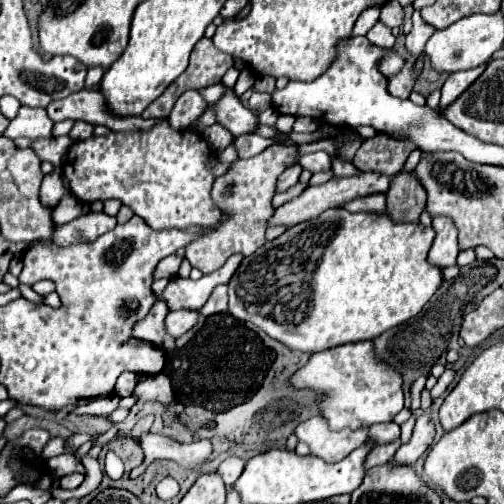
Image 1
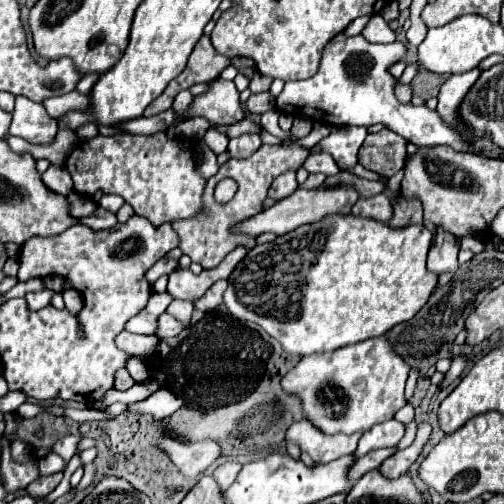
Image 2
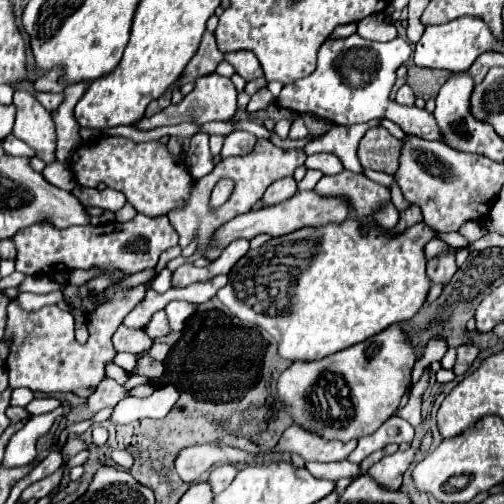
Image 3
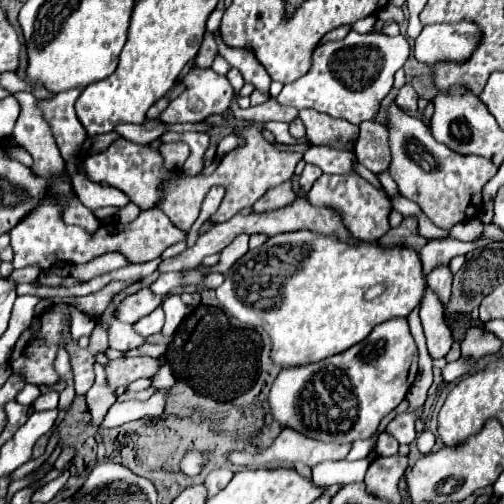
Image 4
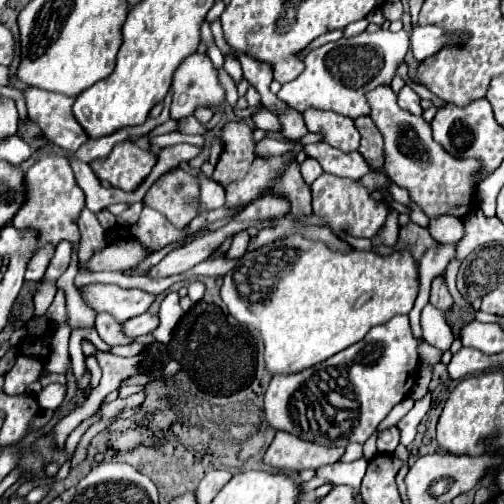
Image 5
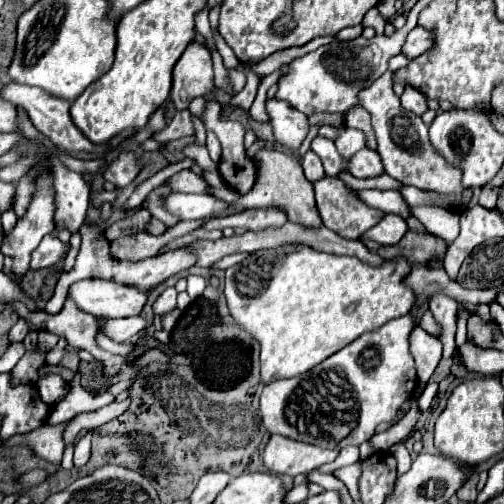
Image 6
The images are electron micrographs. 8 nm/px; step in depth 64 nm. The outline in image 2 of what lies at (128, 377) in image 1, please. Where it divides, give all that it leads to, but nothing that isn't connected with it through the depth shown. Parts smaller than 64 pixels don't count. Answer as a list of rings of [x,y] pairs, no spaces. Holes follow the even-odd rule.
[[[122,368],[122,370],[118,370],[116,372],[116,390],[128,390],[128,388],[132,388],[134,386],[134,380],[132,380],[132,376],[128,374],[128,370],[126,368]]]

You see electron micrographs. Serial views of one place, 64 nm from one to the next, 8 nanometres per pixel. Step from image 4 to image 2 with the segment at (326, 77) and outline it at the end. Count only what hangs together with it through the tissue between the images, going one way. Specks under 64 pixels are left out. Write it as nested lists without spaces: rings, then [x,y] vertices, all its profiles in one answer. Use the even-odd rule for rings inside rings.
[[[336,36],[336,40],[332,40],[326,48],[324,48],[324,56],[320,62],[320,70],[316,76],[308,78],[308,80],[298,80],[298,82],[286,82],[284,90],[276,96],[276,108],[284,114],[292,114],[292,116],[307,117],[316,120],[316,122],[324,122],[330,126],[372,126],[372,124],[382,124],[388,130],[400,134],[402,138],[406,138],[408,142],[416,144],[416,146],[426,146],[426,148],[434,148],[434,146],[452,146],[456,152],[468,152],[468,154],[478,154],[484,158],[496,158],[492,156],[492,152],[488,150],[480,150],[476,148],[464,134],[460,134],[458,130],[454,130],[450,124],[444,124],[444,120],[440,120],[440,114],[436,110],[430,110],[426,104],[422,106],[414,106],[414,104],[400,104],[394,96],[394,84],[396,78],[390,76],[388,68],[398,62],[402,58],[402,54],[406,52],[404,44],[400,42],[392,42],[392,44],[372,44],[368,42],[364,36]]]

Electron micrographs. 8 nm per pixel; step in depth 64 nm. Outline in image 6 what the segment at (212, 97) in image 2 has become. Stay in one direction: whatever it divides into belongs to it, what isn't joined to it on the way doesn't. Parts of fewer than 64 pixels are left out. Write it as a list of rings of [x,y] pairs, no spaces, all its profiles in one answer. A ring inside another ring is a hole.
[[[192,42],[178,64],[174,66],[172,80],[172,102],[176,110],[186,110],[188,104],[198,96],[208,96],[214,92],[214,72],[210,52]]]

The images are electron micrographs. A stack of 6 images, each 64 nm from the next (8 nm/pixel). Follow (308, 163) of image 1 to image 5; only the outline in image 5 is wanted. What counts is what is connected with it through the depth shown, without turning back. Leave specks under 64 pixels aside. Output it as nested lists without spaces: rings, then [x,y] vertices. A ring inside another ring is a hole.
[[[326,142],[306,144],[304,152],[306,152],[308,158],[318,160],[320,166],[324,168],[324,172],[328,172],[328,174],[360,180],[364,174],[372,172],[370,166],[366,164],[366,160],[360,156],[360,152],[340,152],[340,150],[332,148],[332,146],[328,146]]]

